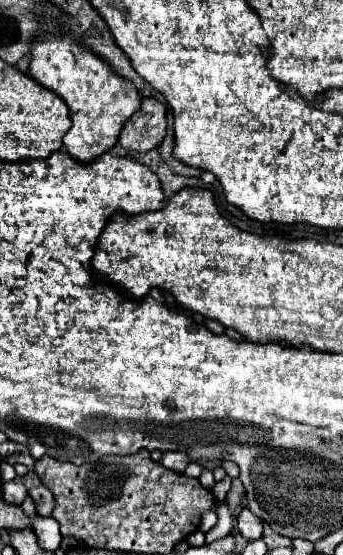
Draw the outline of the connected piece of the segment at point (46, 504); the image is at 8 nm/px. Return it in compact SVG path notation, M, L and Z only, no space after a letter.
M46 486L30 488L28 494L32 496L32 500L36 504L36 512L40 516L50 516L52 514L52 510L54 510L54 496L52 496L52 492Z

